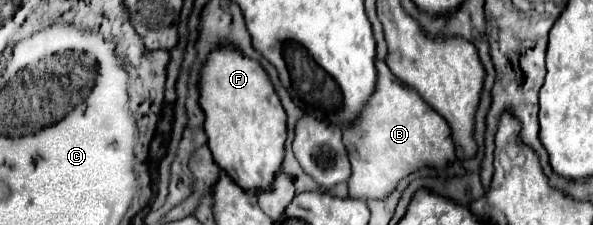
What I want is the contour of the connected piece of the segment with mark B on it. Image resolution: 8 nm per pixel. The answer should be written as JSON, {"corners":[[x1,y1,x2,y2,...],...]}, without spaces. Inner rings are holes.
{"corners":[[377,58,375,66,377,82,373,94,361,114,351,124,343,126,343,144,351,162,351,176,347,180,349,196,365,196,365,200,383,200,401,178,419,166,443,168,447,162,455,160,455,146,447,122,431,110,413,88,397,80,383,60]]}

